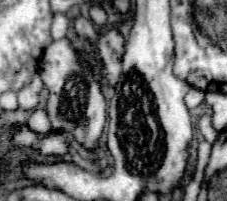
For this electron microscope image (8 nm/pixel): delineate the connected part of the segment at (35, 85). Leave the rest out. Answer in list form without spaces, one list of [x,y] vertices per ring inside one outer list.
[[[35,73],[31,77],[31,81],[17,93],[19,95],[19,107],[25,109],[25,111],[33,109],[37,105],[37,101],[39,101],[39,91],[41,89],[43,89],[43,81],[41,81],[39,73]]]

